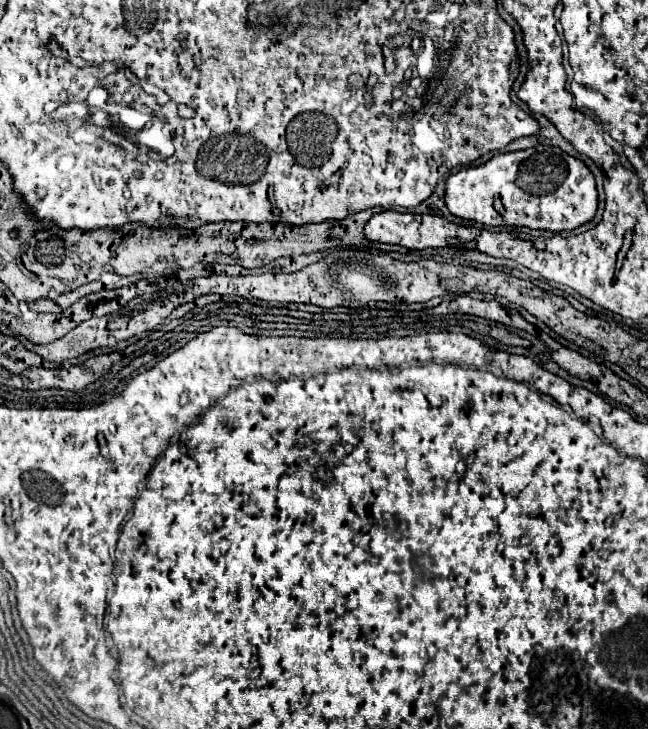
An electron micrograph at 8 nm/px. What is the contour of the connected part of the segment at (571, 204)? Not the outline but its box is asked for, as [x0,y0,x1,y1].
[445,144,597,232]

